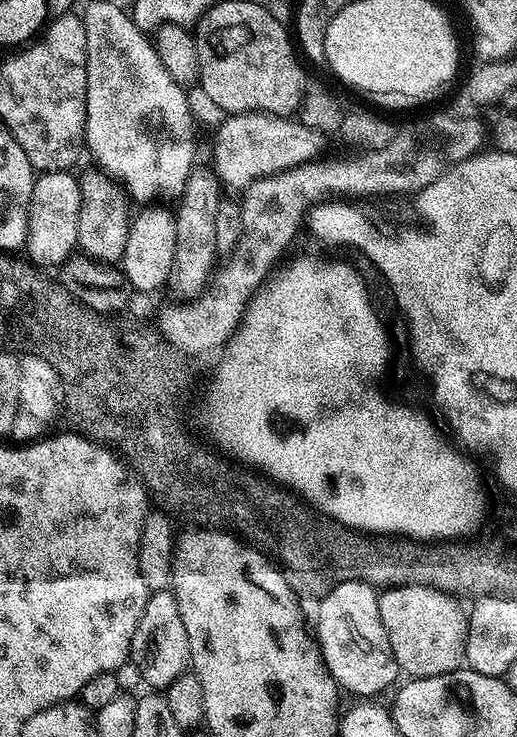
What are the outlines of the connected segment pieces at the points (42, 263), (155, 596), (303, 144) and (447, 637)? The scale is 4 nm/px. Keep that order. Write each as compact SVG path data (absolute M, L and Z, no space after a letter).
M71 171L41 172L32 181L32 197L28 203L28 237L24 240L27 259L41 270L59 269L69 256L77 251L78 210L80 209L80 182Z
M165 590L163 592L153 592L148 597L148 601L146 602L146 606L142 610L142 618L138 618L138 626L134 630L134 638L132 639L132 650L130 653L130 662L134 666L138 666L138 674L140 675L141 681L145 685L149 684L149 689L152 690L166 690L173 684L174 681L177 680L179 676L185 675L189 671L190 668L190 642L186 638L186 626L182 626L182 618L178 614L178 604L176 602L175 596L172 595L171 591Z
M237 112L225 115L215 129L216 145L212 148L212 160L221 185L228 184L247 189L253 180L273 176L299 164L307 164L323 157L325 133L287 116L269 116L267 112Z
M407 584L384 588L379 598L378 614L382 614L392 656L405 677L437 676L465 667L468 612L457 597L431 586Z

